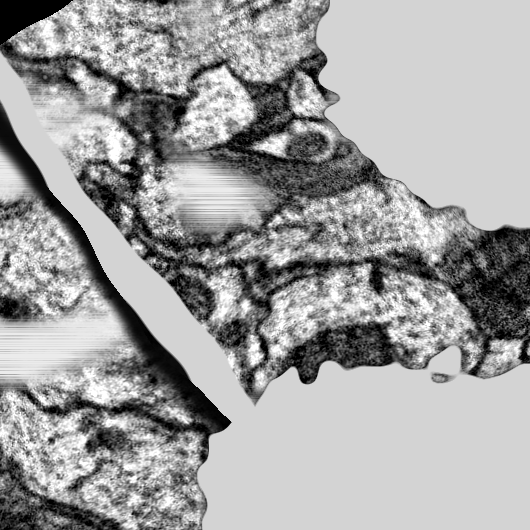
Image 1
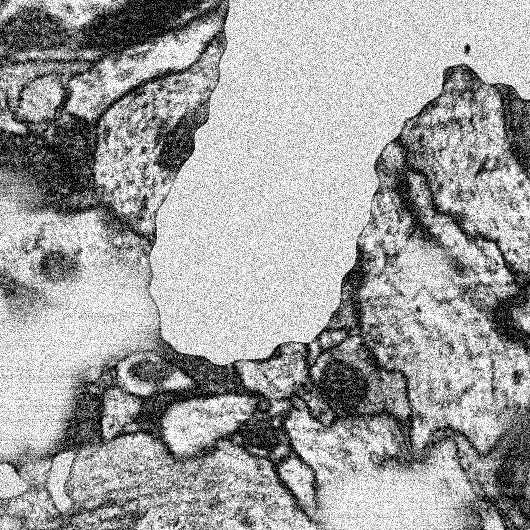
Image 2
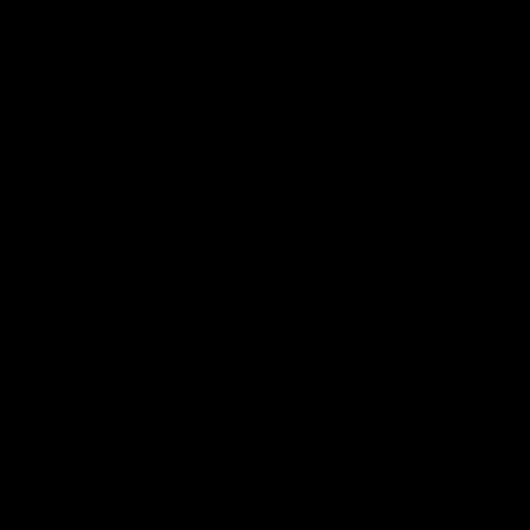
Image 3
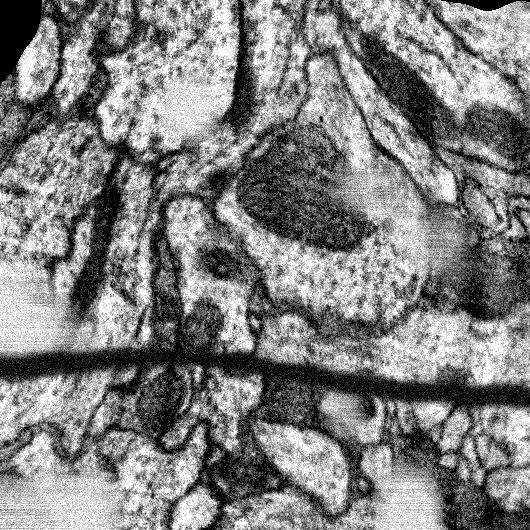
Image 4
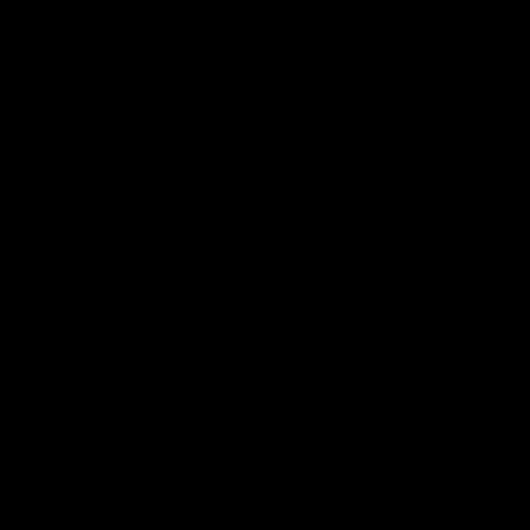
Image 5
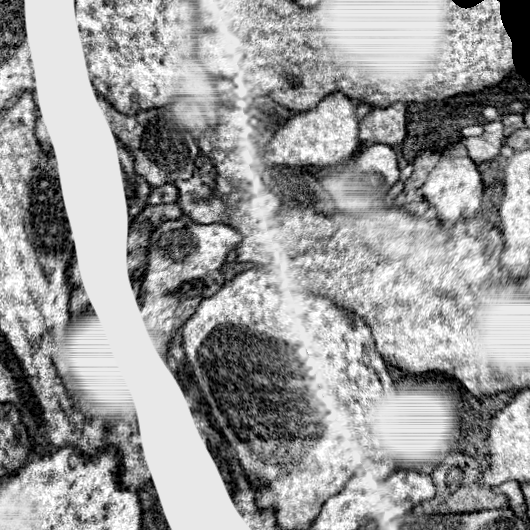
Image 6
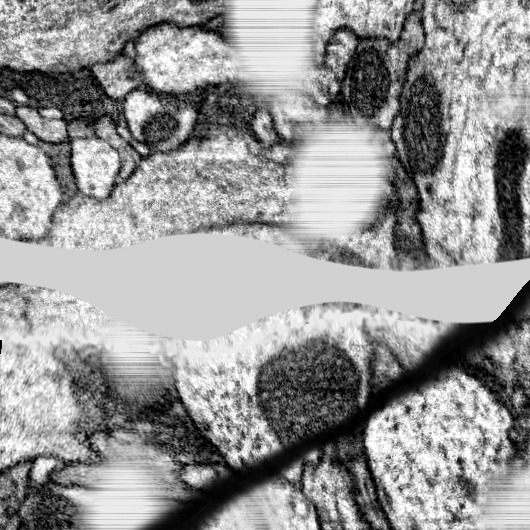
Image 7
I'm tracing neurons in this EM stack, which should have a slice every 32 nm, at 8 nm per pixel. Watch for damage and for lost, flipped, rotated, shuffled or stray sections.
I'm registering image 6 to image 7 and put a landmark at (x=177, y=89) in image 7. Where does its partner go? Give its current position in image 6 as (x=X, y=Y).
(x=336, y=161)

